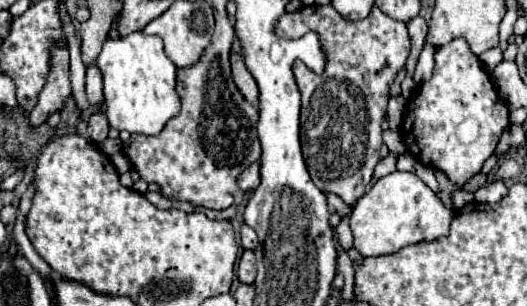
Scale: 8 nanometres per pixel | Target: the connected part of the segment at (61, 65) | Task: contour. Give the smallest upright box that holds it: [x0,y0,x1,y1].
[31,42,71,126]

